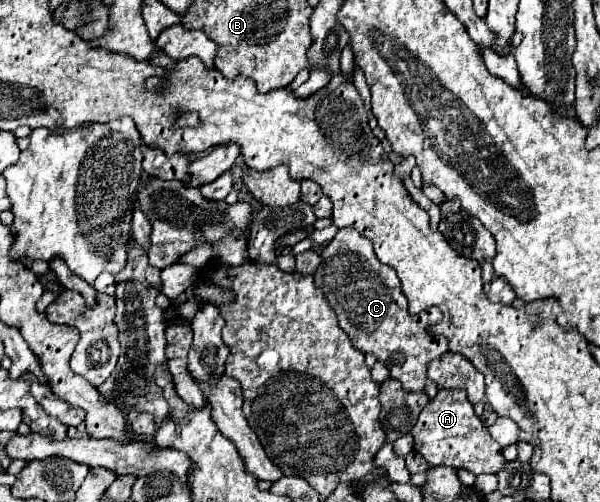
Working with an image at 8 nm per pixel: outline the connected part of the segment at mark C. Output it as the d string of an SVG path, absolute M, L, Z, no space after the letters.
M352 227L340 229L320 251L320 259L314 273L314 285L324 291L326 301L338 317L338 325L348 333L352 347L364 355L372 353L380 363L386 363L390 377L400 381L404 391L424 391L428 363L448 353L448 341L426 329L430 323L442 319L440 309L430 307L418 315L410 315L396 271L382 265L374 255L372 243L358 235L358 231L352 231Z

